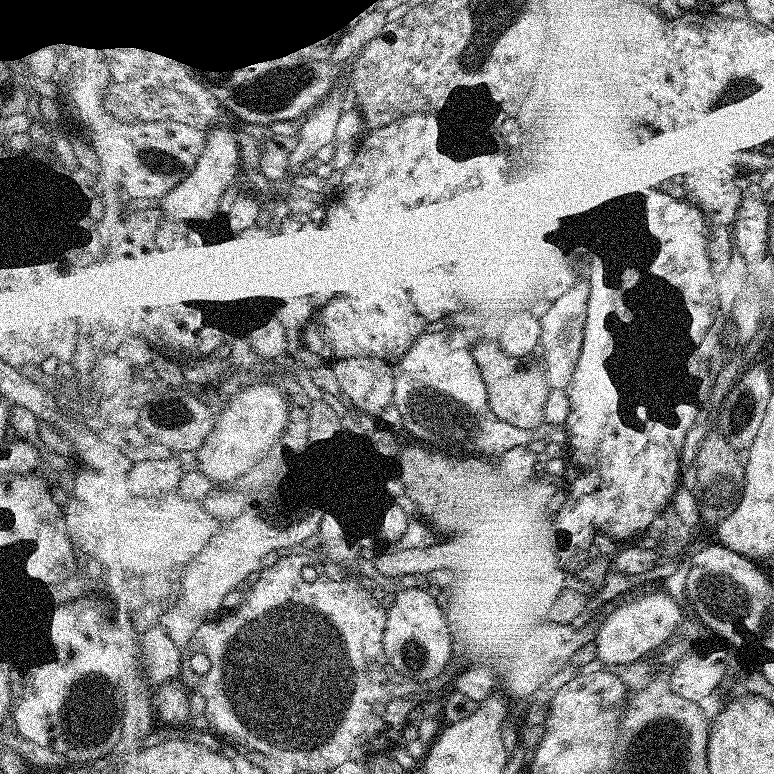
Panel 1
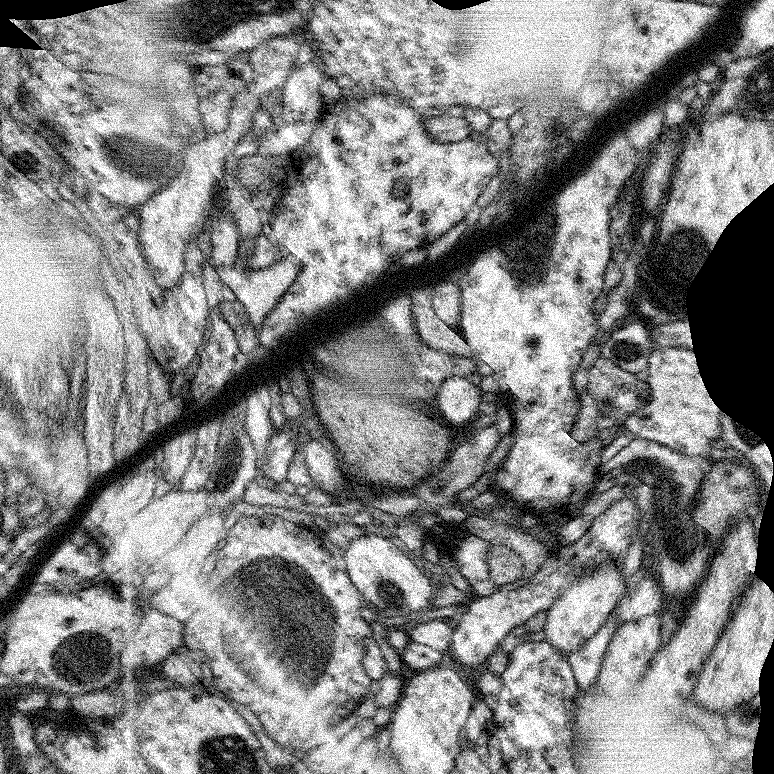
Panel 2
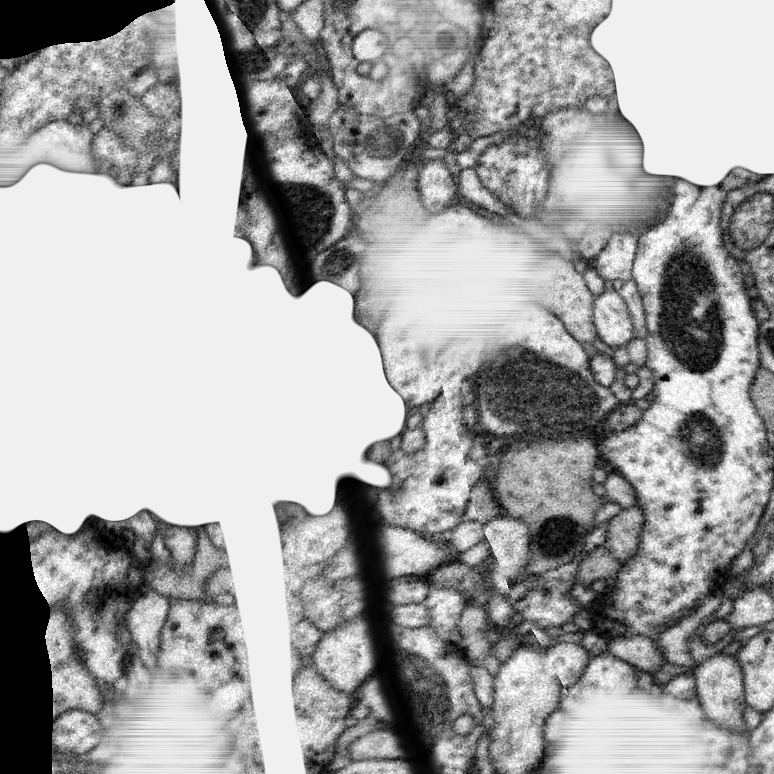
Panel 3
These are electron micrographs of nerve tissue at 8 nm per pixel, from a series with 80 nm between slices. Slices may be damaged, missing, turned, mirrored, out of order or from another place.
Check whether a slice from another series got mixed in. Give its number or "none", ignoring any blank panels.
none

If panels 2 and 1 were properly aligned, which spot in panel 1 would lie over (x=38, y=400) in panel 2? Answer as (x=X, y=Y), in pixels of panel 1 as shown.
(x=18, y=357)

